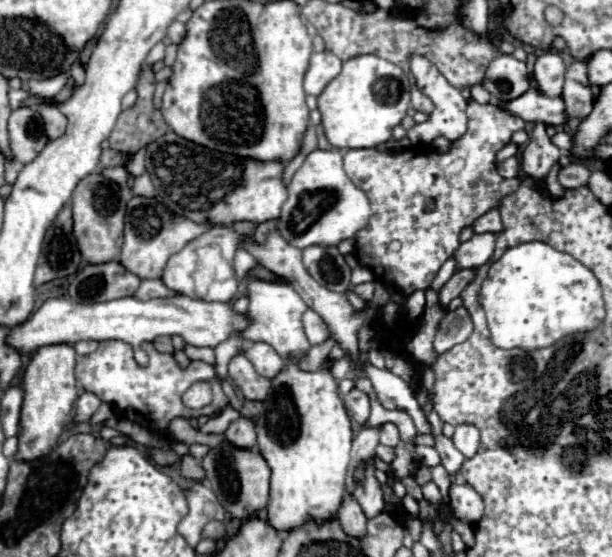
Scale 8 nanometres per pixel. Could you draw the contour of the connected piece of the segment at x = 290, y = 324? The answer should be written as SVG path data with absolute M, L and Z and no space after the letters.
M248 280L248 314L254 318L254 326L242 334L244 340L250 342L266 342L270 344L284 360L302 360L308 350L310 342L302 328L302 314L308 310L306 302L298 296L298 292L288 282L264 282L264 280Z

